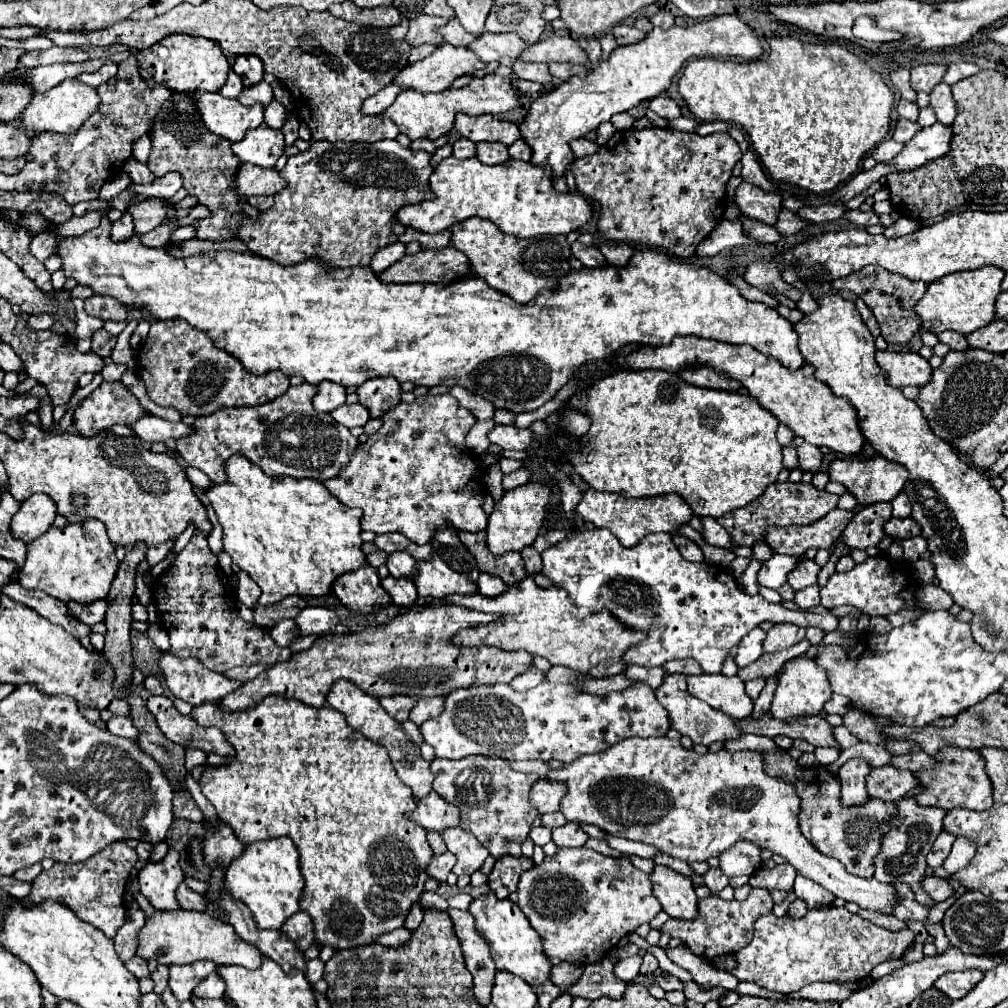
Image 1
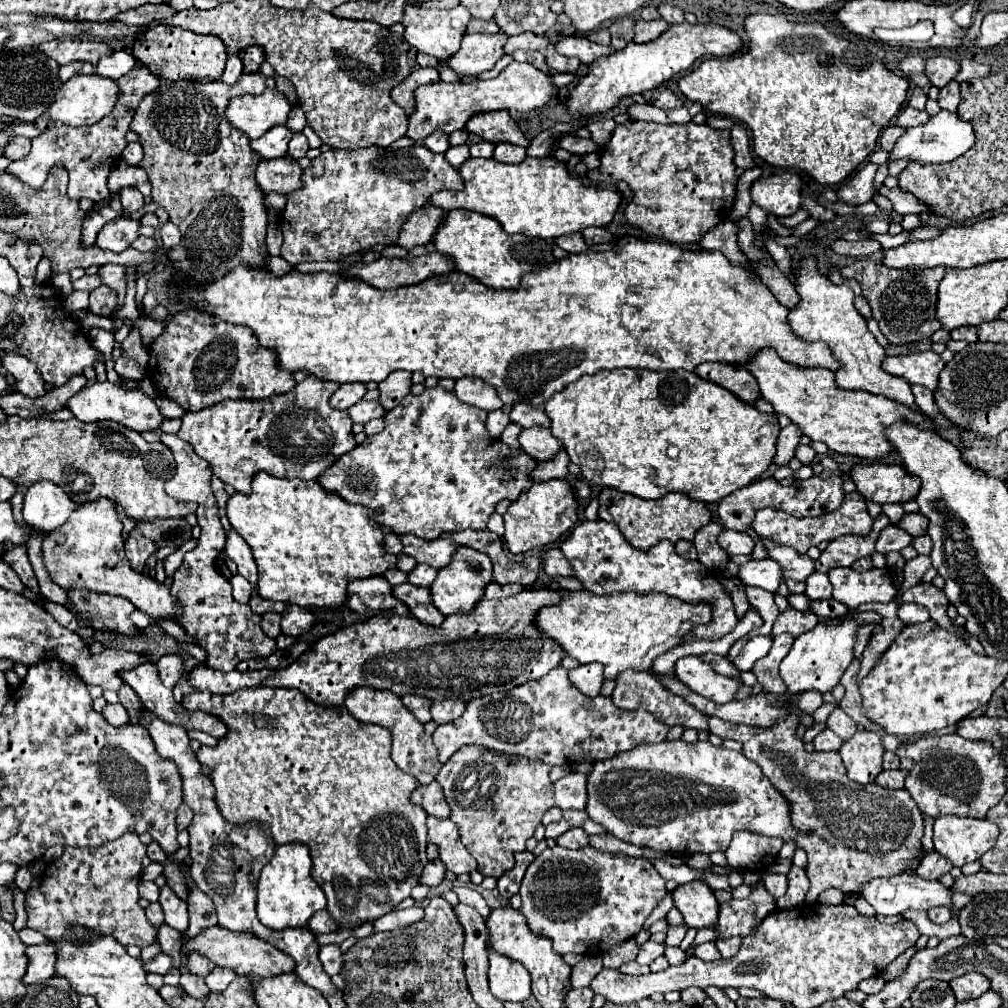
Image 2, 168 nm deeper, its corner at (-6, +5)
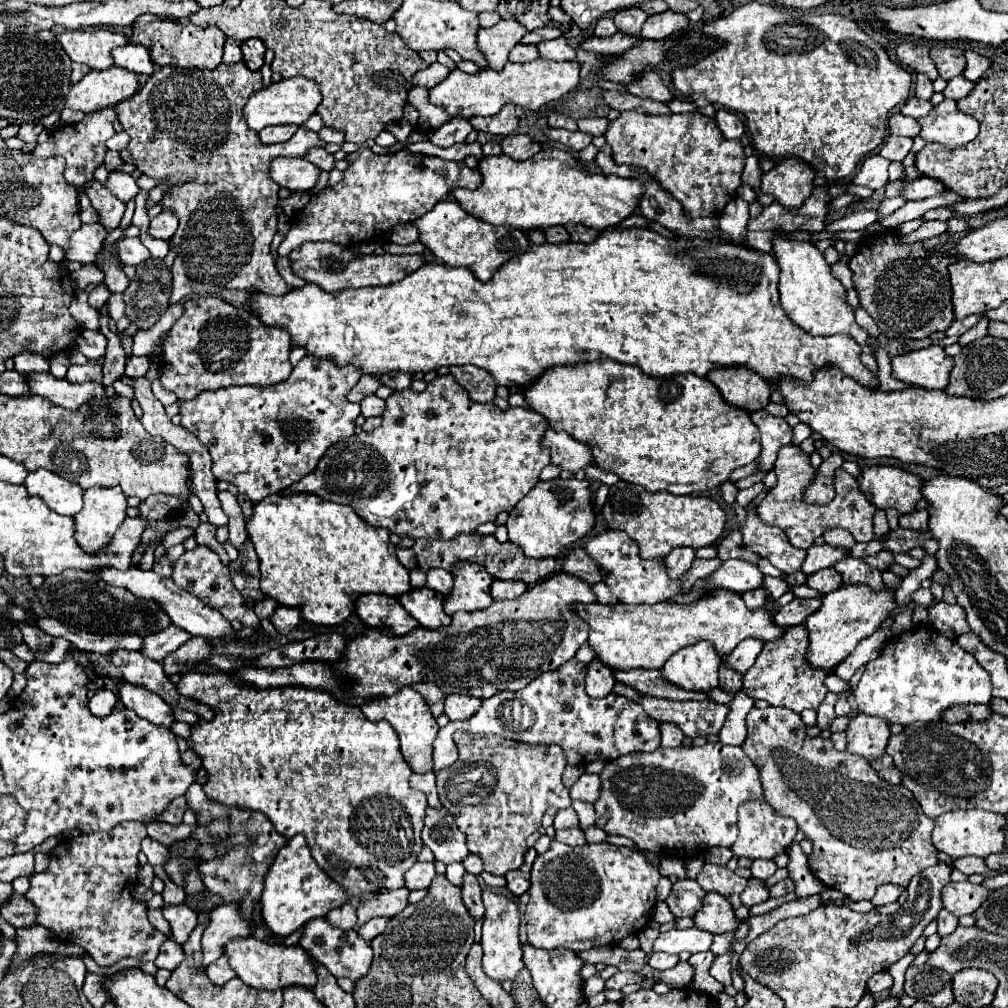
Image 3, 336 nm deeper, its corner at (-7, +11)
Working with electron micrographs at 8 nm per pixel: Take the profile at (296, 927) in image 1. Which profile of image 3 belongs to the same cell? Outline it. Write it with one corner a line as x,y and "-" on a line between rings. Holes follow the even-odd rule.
345,903
343,907
339,909
333,909
327,913
327,921
333,925
333,927
339,927
339,929
353,929
355,923
357,923
357,913
355,913
355,905
353,903

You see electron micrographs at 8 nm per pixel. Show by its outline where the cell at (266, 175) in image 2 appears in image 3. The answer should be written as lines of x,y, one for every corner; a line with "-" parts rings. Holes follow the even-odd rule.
277,157
271,161
271,179
289,191
309,191
317,185
321,169
307,159

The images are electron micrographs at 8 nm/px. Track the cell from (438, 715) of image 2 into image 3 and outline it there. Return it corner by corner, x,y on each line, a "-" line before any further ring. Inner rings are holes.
447,695
445,699
445,715
451,721
465,721
471,715
475,715
475,711
479,711
481,707
481,699
475,699
471,695

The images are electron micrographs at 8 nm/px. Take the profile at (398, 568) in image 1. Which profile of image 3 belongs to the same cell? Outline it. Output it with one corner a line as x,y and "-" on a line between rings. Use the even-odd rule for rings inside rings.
431,569
427,573
427,587
437,593
447,595
447,591
451,591
451,587
453,587
453,575
443,569

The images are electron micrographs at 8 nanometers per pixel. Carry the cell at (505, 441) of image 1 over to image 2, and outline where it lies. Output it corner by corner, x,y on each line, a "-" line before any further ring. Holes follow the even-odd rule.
546,427
522,429
522,433
518,435
518,443
520,443
522,451
526,451
536,461
552,459
562,449
562,443

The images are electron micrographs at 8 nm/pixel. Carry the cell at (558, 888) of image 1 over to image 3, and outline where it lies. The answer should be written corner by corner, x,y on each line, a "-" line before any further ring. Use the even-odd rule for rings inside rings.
559,841
551,843
547,853
537,855
531,871
531,889
529,903
525,907
527,935
529,943
539,949
557,949
565,947
569,951
583,951
599,945
617,945
623,937
631,933
639,933
651,919
655,909
655,887
661,875
655,867
647,863
647,859
629,847
615,847
609,843
599,845
583,845
571,847

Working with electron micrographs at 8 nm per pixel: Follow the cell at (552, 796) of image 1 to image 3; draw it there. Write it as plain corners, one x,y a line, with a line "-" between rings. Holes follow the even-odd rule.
581,775
579,781
571,787
571,799
581,799
587,803
595,803
601,793
601,777
599,775

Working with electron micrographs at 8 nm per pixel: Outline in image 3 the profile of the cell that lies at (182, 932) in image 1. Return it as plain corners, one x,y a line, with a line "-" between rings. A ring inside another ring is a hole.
251,937
251,939
231,939
225,947
225,955
229,957
231,967
237,973
237,977
241,981
245,981
249,987
267,989
267,991
285,989
285,987
291,987
291,985
301,985
301,987
307,987
307,989
315,987
315,979
317,979
315,963
305,953
305,949
301,949
299,945
293,945
293,947
269,945
269,943
259,941
255,937

